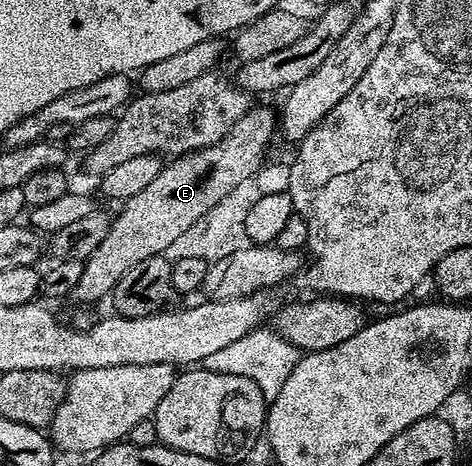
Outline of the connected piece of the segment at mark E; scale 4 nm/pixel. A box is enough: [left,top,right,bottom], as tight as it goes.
[72,105,280,304]

